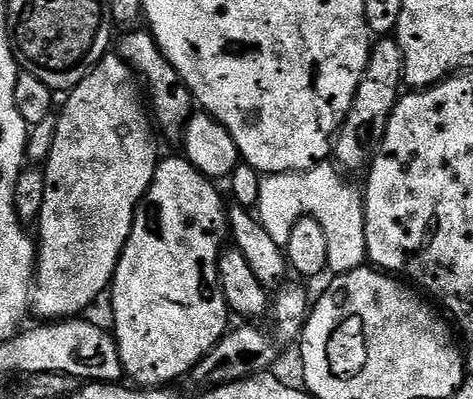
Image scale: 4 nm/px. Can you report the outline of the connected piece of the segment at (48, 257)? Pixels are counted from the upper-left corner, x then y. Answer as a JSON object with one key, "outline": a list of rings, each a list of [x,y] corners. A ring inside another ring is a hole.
{"outline":[[[119,53],[105,54],[98,65],[93,66],[83,80],[72,87],[65,98],[68,99],[61,110],[59,107],[56,118],[54,144],[48,153],[48,161],[42,166],[46,194],[38,219],[40,238],[38,234],[36,268],[30,299],[31,313],[37,314],[40,317],[37,319],[40,320],[68,320],[73,316],[83,315],[83,310],[103,290],[105,293],[111,287],[112,275],[116,273],[118,260],[132,234],[136,207],[144,199],[158,161],[156,146],[152,143],[153,127],[142,101],[141,87],[132,67]]]}

